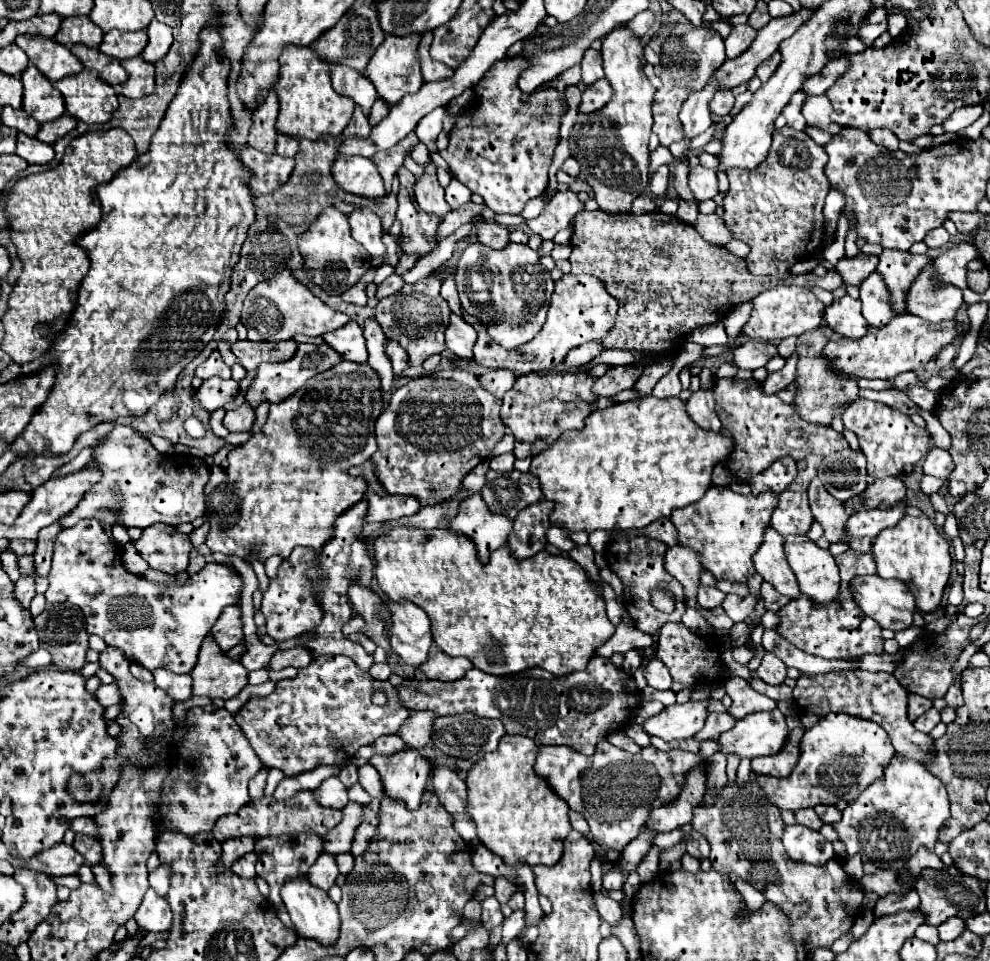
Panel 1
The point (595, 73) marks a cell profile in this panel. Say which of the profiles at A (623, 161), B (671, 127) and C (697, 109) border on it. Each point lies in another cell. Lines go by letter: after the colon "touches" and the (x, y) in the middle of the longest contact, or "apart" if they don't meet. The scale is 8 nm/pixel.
A: touches (602, 65)
B: apart
C: apart

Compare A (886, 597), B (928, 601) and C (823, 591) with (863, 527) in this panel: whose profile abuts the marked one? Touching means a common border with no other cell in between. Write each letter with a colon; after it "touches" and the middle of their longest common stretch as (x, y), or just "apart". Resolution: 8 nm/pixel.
A: apart
B: touches (890, 527)
C: apart

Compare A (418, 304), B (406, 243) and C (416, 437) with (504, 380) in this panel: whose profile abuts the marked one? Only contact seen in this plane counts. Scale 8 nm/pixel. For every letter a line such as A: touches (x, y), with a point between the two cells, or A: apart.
A: apart
B: apart
C: touches (486, 390)

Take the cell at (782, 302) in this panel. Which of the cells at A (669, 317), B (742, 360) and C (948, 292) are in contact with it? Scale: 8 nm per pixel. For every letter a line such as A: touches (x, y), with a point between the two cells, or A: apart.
A: touches (760, 293)
B: touches (760, 340)
C: apart

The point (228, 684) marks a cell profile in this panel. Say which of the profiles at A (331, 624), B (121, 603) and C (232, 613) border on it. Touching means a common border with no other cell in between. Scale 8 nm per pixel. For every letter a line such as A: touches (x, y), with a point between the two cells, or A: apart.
A: apart
B: touches (198, 653)
C: touches (216, 644)

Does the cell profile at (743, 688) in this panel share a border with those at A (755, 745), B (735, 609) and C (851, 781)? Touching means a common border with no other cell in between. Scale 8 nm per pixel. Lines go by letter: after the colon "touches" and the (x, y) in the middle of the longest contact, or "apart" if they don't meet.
A: touches (755, 711)
B: apart
C: apart

